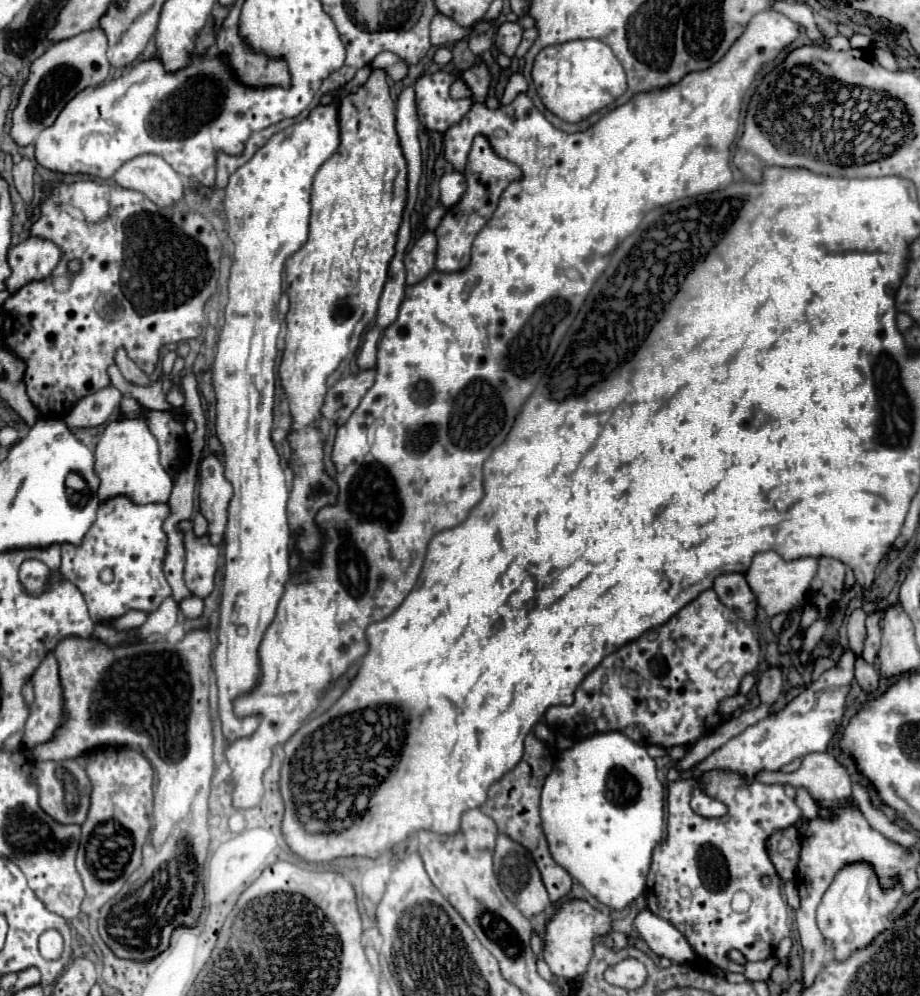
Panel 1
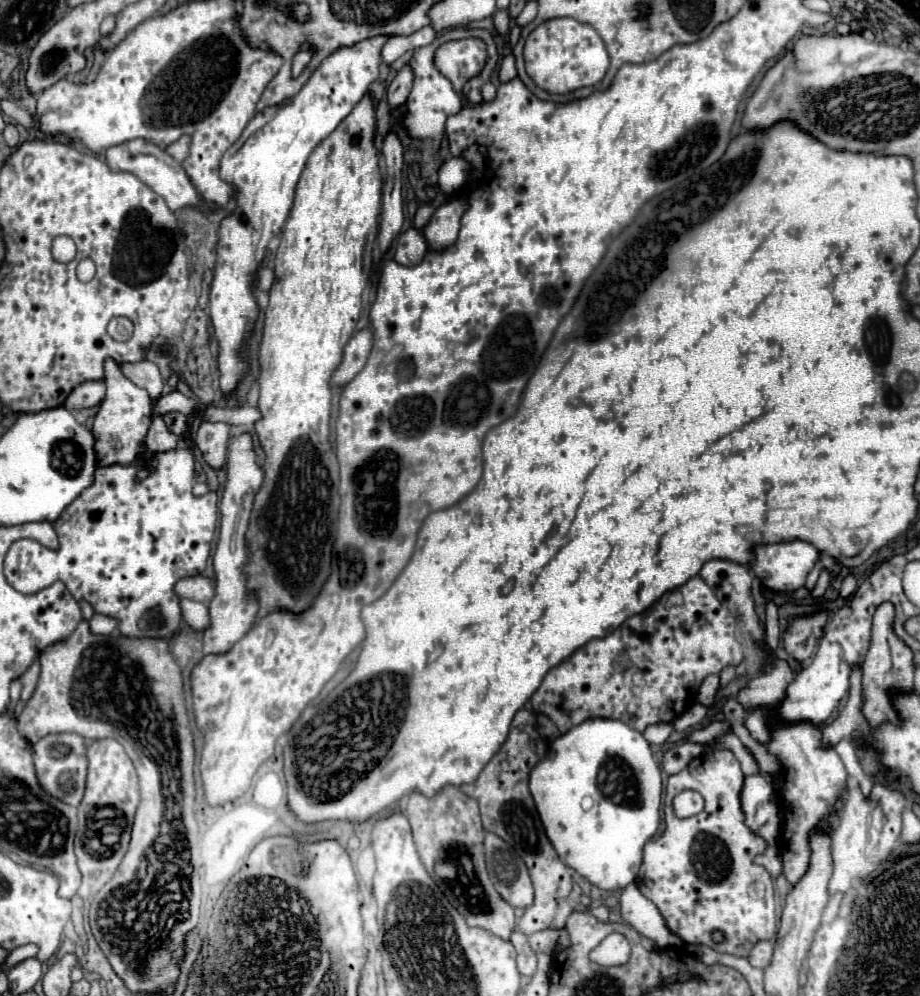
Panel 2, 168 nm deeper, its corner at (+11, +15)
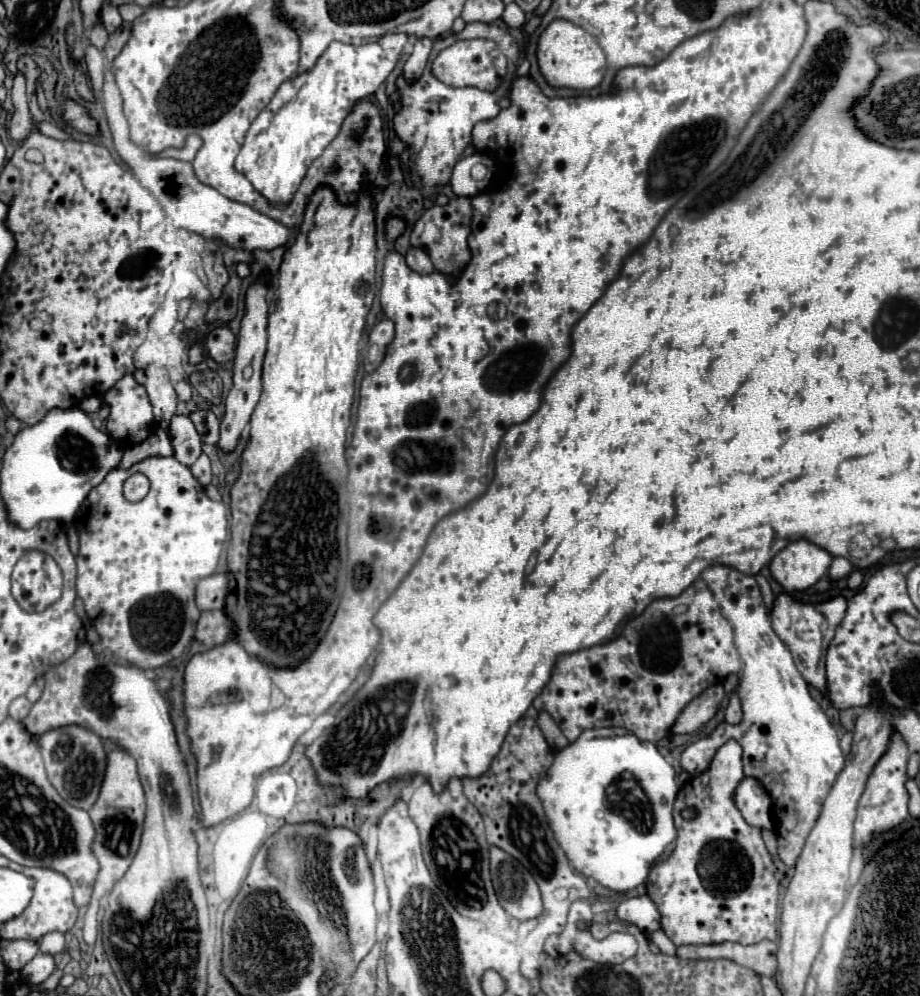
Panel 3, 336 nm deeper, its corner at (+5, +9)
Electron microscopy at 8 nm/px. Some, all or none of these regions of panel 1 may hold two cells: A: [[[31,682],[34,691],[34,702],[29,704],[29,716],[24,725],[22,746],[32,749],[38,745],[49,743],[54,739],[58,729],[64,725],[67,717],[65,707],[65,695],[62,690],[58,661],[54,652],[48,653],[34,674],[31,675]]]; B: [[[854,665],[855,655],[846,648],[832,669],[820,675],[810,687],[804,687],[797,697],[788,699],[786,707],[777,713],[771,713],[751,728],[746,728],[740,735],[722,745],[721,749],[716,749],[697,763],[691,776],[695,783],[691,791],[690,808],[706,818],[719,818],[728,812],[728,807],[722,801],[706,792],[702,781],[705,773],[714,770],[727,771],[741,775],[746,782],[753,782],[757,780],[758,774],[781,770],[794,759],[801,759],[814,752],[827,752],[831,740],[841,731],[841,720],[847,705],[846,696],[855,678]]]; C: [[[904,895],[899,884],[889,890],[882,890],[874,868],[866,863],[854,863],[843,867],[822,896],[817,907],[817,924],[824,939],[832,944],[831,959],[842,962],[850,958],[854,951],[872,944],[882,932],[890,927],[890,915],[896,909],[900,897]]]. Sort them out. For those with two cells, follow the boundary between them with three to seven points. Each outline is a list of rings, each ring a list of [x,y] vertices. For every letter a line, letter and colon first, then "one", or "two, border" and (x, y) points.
A: one
B: one
C: one

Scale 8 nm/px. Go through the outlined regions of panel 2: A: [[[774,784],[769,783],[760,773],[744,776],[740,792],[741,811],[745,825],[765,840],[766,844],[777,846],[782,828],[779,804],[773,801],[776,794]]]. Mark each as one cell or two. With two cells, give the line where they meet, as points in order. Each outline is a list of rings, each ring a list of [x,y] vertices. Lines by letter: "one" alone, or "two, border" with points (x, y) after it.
A: one

